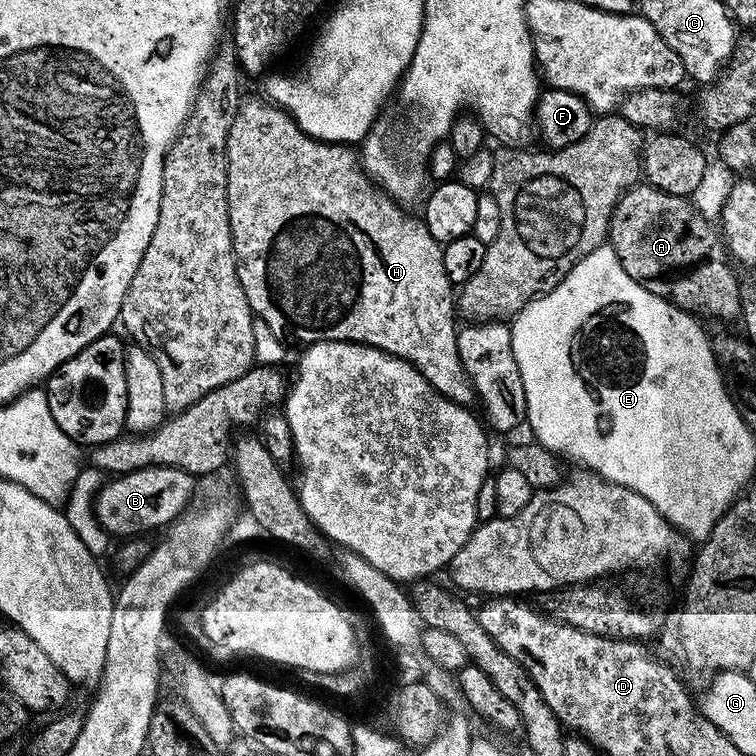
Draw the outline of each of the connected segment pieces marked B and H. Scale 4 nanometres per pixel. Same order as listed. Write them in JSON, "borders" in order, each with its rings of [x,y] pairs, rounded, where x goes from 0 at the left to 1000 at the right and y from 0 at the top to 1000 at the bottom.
{"borders":[[[[189,619],[169,624],[164,630],[144,634],[128,652],[124,668],[127,688],[139,702],[149,710],[173,712],[181,706],[200,705],[200,698],[216,700],[234,688],[243,673],[254,665],[254,657],[261,649],[262,640],[246,622],[234,619]]],[[[324,131],[317,139],[315,151],[310,151],[310,161],[302,173],[302,292],[307,311],[307,329],[312,337],[315,373],[331,399],[335,414],[370,450],[406,458],[425,455],[427,450],[462,450],[466,455],[487,455],[492,460],[505,463],[517,471],[525,471],[545,481],[569,505],[569,511],[579,521],[585,521],[595,532],[610,534],[623,541],[631,533],[630,519],[624,515],[624,501],[608,478],[606,468],[604,414],[601,411],[601,378],[590,368],[590,356],[585,352],[586,327],[563,304],[554,290],[538,291],[536,276],[526,272],[525,266],[507,253],[499,251],[481,231],[474,206],[459,190],[434,190],[429,185],[418,185],[406,180],[389,161],[389,156],[374,143],[365,142],[353,131]]]]}

